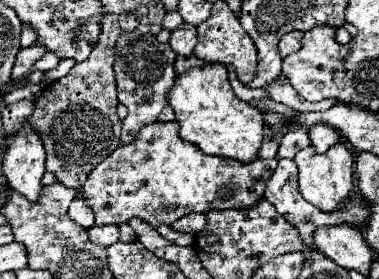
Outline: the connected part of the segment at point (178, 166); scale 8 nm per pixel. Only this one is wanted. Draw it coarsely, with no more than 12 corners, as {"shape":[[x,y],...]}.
{"shape":[[149,123],[79,189],[95,225],[247,209],[277,159],[197,151]]}

